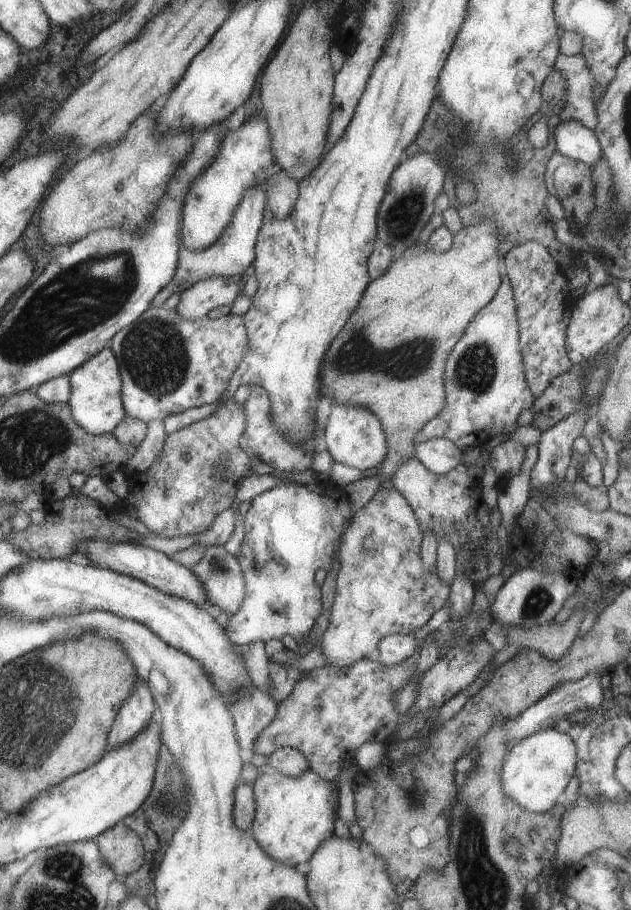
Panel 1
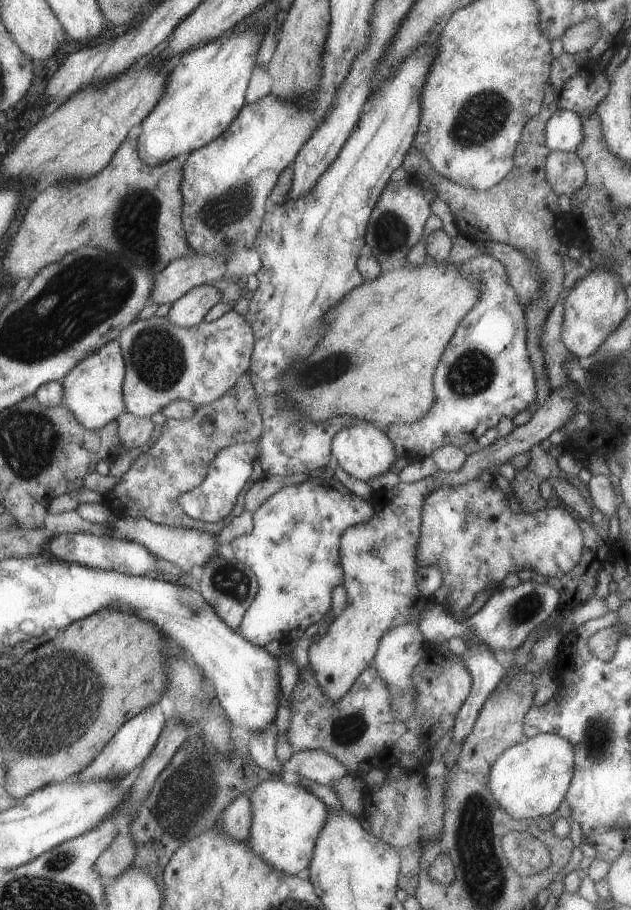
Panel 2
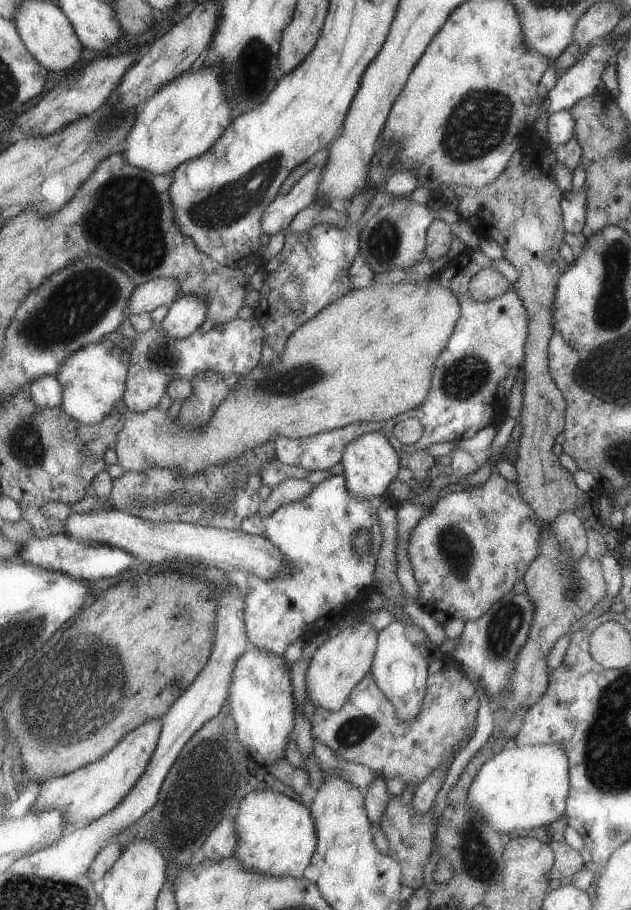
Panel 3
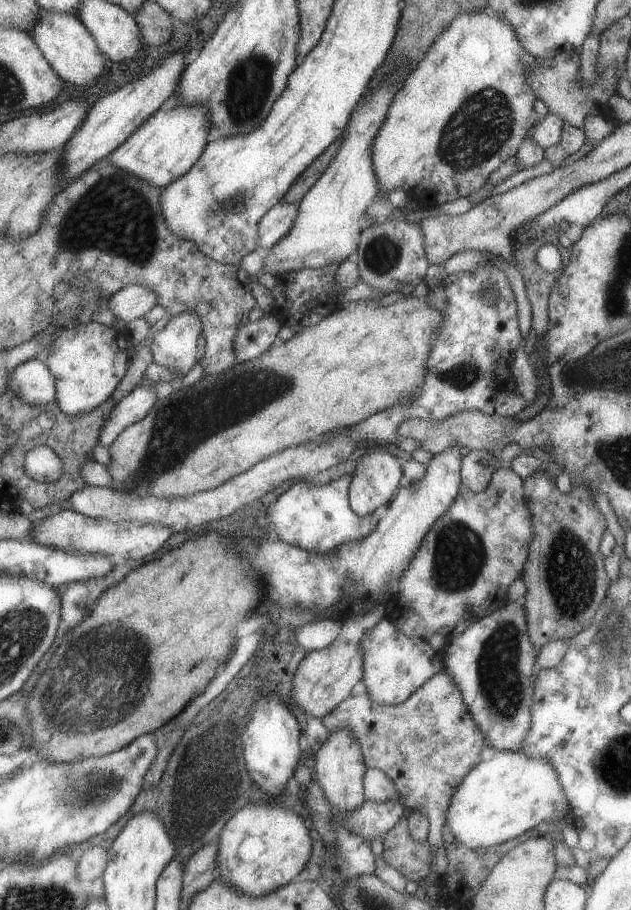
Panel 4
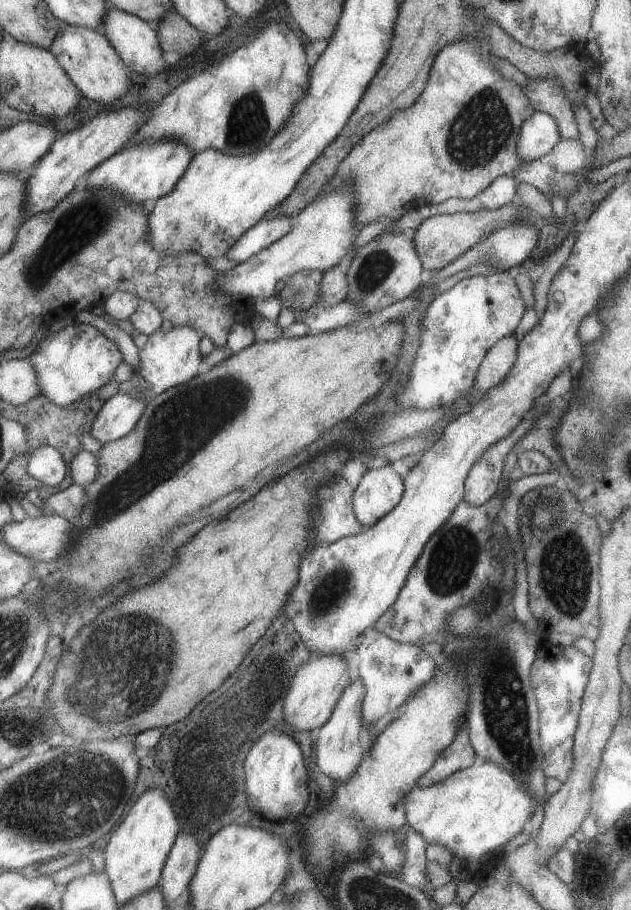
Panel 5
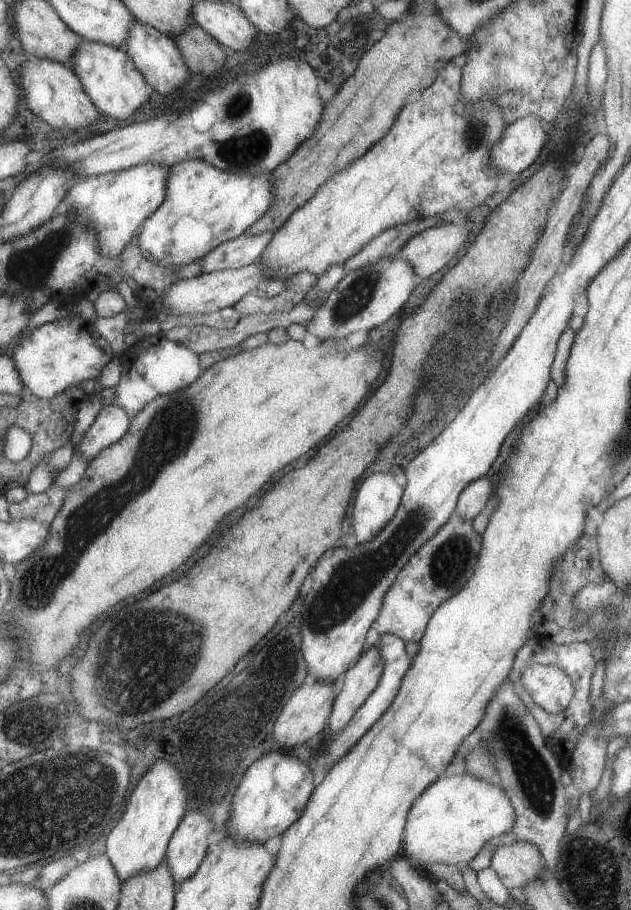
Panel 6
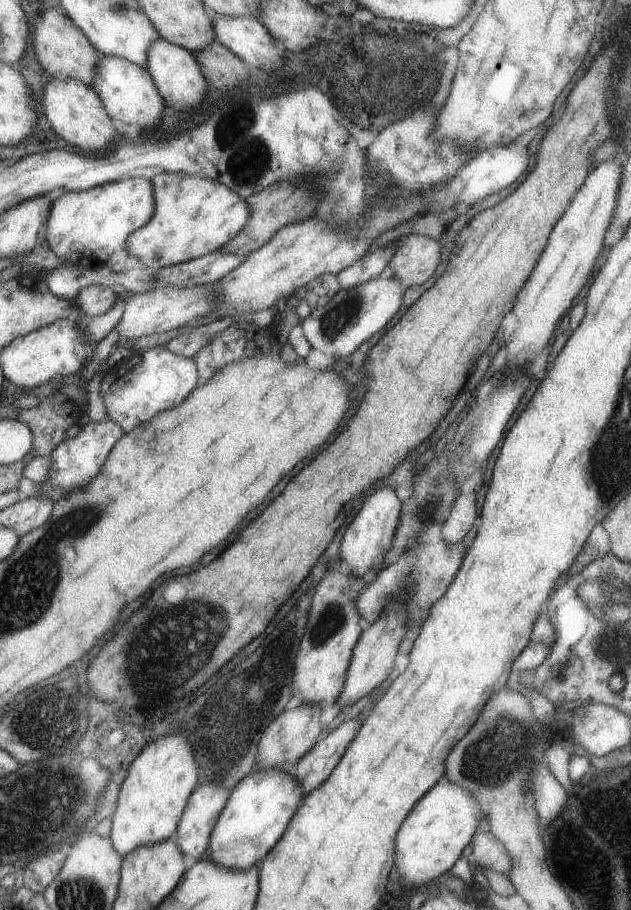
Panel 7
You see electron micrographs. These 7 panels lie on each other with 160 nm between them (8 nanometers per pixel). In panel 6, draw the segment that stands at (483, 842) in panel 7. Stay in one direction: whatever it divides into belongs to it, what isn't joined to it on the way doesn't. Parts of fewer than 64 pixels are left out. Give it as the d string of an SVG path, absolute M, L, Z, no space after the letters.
M525 841L497 846L490 856L491 870L508 891L541 880L543 863L539 850Z

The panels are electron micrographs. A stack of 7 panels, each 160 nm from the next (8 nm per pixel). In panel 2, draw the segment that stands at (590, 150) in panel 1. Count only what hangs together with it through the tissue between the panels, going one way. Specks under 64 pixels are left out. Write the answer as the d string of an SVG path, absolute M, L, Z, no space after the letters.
M557 109L544 129L545 145L550 151L575 152L583 140L583 124L573 112Z

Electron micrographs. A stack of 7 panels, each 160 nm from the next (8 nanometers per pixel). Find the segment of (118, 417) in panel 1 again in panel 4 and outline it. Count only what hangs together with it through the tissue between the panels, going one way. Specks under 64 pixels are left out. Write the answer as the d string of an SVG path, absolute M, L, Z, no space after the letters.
M95 321L63 327L43 350L40 359L55 381L58 407L68 415L85 414L98 407L115 390L127 372L131 352L125 348L125 332Z

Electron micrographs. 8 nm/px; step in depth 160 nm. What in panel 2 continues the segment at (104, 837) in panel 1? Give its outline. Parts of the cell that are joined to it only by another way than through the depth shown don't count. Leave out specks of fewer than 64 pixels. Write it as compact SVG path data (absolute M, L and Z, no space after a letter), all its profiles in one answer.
M117 834L111 843L95 862L95 870L101 878L114 878L119 876L125 868L133 865L135 846L129 834Z

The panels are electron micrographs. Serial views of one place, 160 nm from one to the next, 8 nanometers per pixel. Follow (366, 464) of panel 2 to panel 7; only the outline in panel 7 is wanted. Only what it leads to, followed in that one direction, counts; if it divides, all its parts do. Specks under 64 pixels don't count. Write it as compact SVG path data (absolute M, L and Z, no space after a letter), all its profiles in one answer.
M381 488L365 498L361 508L343 532L338 546L339 561L345 562L348 574L365 578L367 573L377 573L387 566L385 554L392 548L392 540L397 528L402 503L389 488Z

